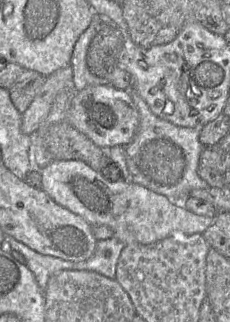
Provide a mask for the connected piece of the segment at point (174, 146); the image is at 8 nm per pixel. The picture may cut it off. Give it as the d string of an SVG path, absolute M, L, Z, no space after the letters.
M134 89L129 92L139 114L137 131L128 144L104 149L107 157L120 169L121 178L180 203L190 197L191 191L208 188L208 183L198 175L204 149L199 140L200 131L176 126L157 117Z

